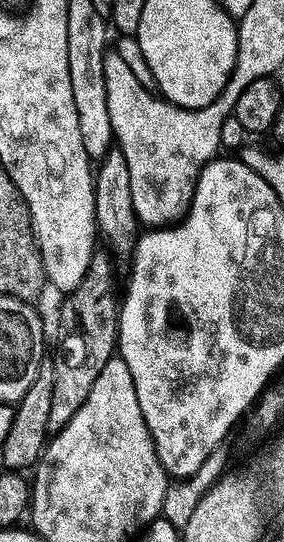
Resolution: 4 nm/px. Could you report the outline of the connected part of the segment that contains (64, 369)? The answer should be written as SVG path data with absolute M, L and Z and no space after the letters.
M97 250L90 260L89 270L86 271L85 278L75 287L74 291L68 293L61 308L61 326L57 337L59 348L54 355L54 386L52 395L52 406L49 409L48 435L55 435L61 431L77 414L77 410L85 404L89 398L89 392L93 388L94 382L101 374L102 367L111 360L118 345L118 309L119 300L117 292L115 296L115 272L113 270L114 259L105 250Z

